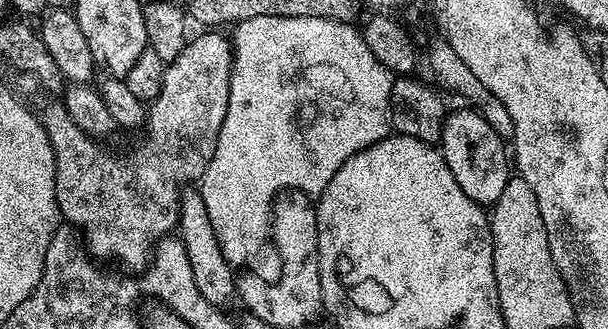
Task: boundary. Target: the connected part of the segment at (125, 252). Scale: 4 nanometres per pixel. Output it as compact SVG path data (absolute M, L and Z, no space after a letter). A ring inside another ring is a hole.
M216 30L200 33L201 36L193 35L185 44L182 54L178 54L178 58L165 67L162 90L146 108L142 129L144 140L138 141L129 152L111 152L100 145L97 137L86 135L82 126L70 118L63 99L46 98L48 100L38 107L40 125L48 132L50 146L54 150L54 194L60 216L68 219L65 221L82 233L83 243L93 258L116 260L132 270L143 271L149 265L160 240L177 231L182 189L207 173L210 158L218 146L218 134L222 130L230 98L232 41L227 35L219 36L220 32Z

